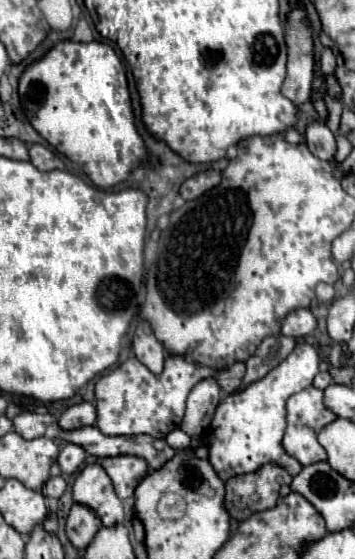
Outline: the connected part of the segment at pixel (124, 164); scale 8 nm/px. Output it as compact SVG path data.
M71 39L59 41L41 59L33 61L21 73L19 99L33 129L59 153L63 153L67 159L77 163L83 169L83 173L101 189L109 189L125 181L133 171L133 167L137 165L137 161L143 161L147 157L145 145L137 135L133 123L125 69L109 43L101 43L101 41L77 43Z

